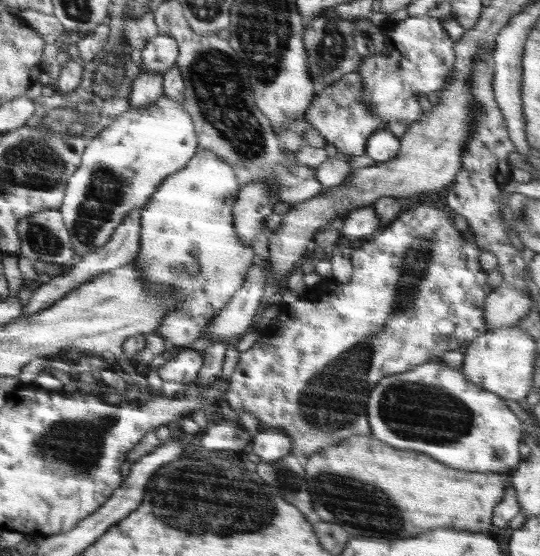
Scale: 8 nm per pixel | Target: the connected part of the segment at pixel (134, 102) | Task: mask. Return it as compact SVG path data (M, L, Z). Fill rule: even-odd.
M148 72L142 74L133 81L133 94L130 96L130 109L139 109L155 105L155 101L163 95L164 75L161 72Z

